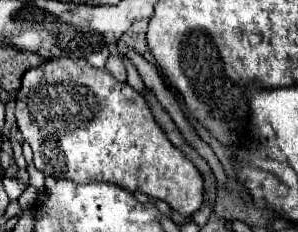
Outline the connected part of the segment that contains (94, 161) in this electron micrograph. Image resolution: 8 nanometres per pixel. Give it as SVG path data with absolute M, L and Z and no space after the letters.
M57 58L31 68L17 92L17 126L23 140L31 144L35 168L53 178L67 178L81 184L107 182L129 192L143 192L165 200L173 210L191 216L203 204L203 178L195 164L175 148L155 122L145 98L125 82L117 82L105 68L93 68L81 58Z

